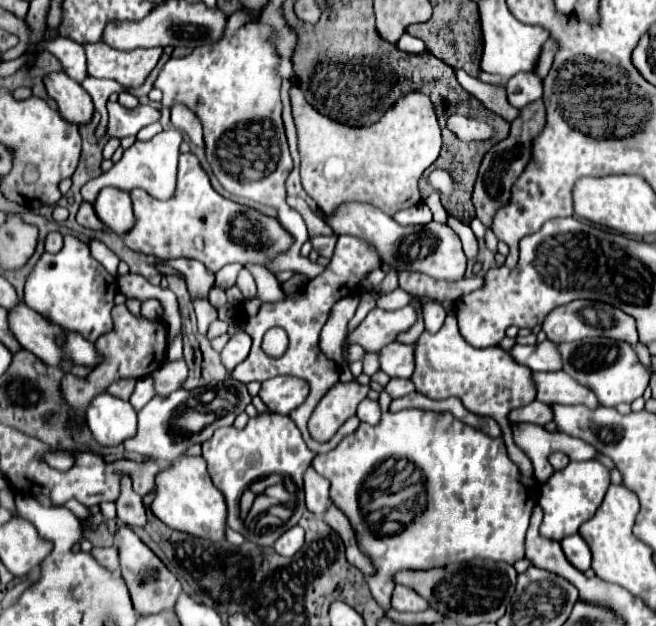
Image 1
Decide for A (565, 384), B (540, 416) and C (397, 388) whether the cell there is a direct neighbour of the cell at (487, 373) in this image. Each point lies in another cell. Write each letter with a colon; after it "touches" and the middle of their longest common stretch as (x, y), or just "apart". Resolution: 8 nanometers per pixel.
A: touches (535, 385)
B: touches (519, 407)
C: touches (412, 383)

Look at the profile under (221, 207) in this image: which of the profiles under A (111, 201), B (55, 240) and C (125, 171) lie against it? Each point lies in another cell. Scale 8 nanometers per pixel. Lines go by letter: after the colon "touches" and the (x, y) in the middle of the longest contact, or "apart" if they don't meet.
A: touches (134, 215)
B: apart
C: touches (174, 190)

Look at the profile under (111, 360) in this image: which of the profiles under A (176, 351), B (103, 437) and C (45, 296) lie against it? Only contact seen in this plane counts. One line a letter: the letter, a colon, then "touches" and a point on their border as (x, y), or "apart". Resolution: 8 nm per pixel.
A: touches (165, 350)
B: touches (90, 402)
C: touches (111, 329)

